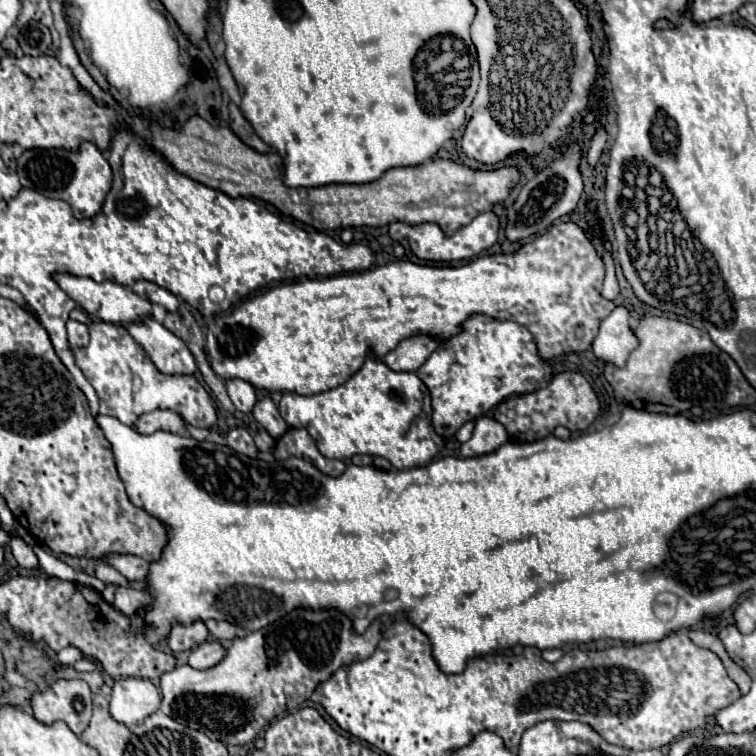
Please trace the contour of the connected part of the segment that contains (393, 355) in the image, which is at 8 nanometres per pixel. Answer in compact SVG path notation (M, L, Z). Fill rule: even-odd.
M418 333L418 335L412 335L408 339L400 341L394 351L390 351L386 357L382 357L382 361L392 371L418 371L426 363L428 355L432 355L432 351L438 345L440 345L440 341L436 337Z

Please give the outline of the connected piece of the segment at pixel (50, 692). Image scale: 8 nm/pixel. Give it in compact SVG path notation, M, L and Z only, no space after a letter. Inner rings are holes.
M56 679L50 689L34 693L34 717L40 723L64 721L76 735L80 735L92 715L92 693L82 679Z

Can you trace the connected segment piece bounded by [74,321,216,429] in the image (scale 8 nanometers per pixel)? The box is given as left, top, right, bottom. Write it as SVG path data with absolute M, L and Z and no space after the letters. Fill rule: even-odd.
M104 321L92 323L88 347L74 349L74 355L76 365L82 369L84 377L90 381L100 397L102 415L114 415L116 419L120 419L120 423L128 427L134 427L140 415L156 409L176 411L194 427L210 429L216 421L212 397L202 387L202 383L194 375L160 373L122 325L112 325Z

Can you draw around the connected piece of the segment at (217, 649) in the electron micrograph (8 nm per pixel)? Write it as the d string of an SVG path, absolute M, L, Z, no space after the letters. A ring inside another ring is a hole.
M204 641L190 651L188 665L194 669L208 669L208 667L214 667L224 655L226 655L226 649L222 647L220 641Z

